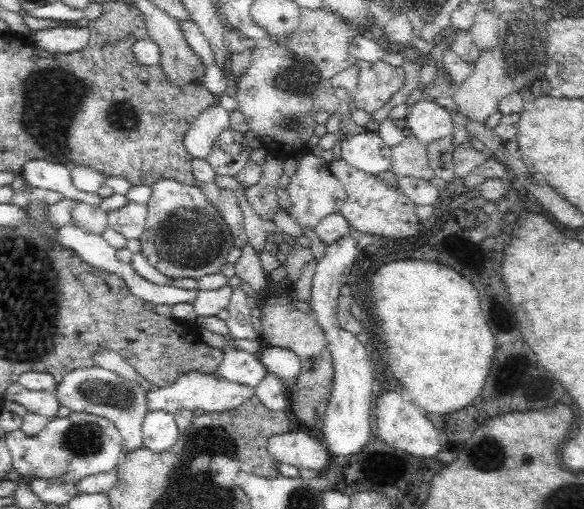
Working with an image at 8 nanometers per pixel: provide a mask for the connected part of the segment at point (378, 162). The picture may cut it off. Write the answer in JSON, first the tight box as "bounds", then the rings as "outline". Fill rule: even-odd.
{"bounds":[341,131,391,175],"outline":[[[376,131],[347,135],[341,146],[341,160],[357,170],[373,175],[391,169],[391,148]]]}

